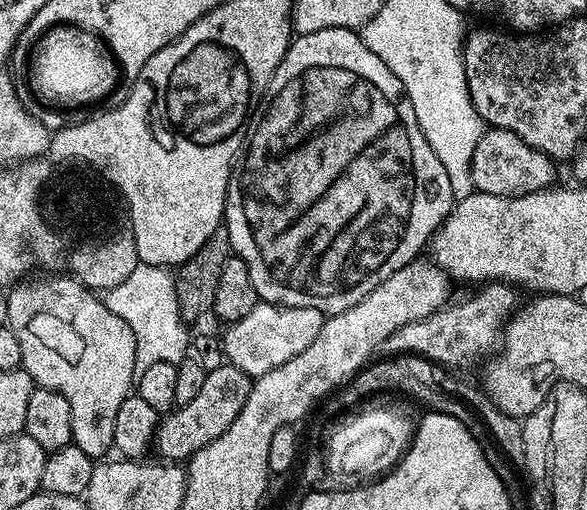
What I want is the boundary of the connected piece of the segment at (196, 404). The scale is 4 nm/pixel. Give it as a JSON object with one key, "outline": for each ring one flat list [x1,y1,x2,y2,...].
{"outline":[[224,364,221,368,213,368,205,376,205,384,197,391,197,396,189,400,189,404,176,406,160,421,155,428,154,453,159,453,163,460,170,460,179,464,194,456,196,450,200,450,205,444,217,440,233,420,237,420,237,412,245,406,245,400,249,398,253,379,241,368,230,364]]}

